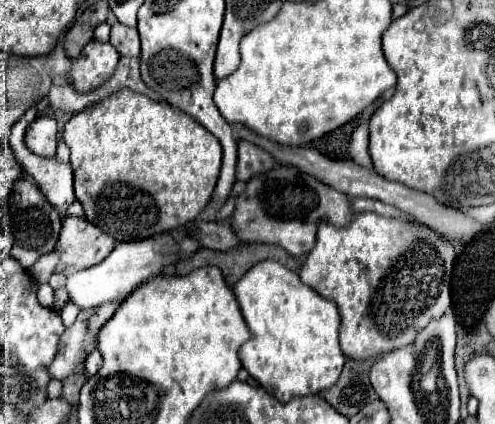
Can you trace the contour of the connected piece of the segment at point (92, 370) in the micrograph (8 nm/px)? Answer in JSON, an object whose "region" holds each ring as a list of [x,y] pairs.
{"region":[[[92,350],[92,354],[86,358],[84,366],[86,366],[86,374],[94,376],[100,370],[100,366],[102,366],[102,354],[100,354],[100,350]]]}

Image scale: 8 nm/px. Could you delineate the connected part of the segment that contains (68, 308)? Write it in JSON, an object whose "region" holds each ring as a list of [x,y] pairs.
{"region":[[[68,302],[68,304],[62,308],[60,316],[62,316],[62,322],[64,322],[64,326],[66,326],[66,328],[74,324],[74,320],[76,320],[78,312],[80,312],[80,308],[78,308],[78,306],[74,306],[72,302]]]}

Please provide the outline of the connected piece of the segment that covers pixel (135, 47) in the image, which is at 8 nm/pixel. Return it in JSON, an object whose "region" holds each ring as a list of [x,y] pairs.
{"region":[[[122,24],[112,26],[110,44],[122,54],[122,56],[138,56],[140,54],[140,38],[136,28],[128,28]]]}

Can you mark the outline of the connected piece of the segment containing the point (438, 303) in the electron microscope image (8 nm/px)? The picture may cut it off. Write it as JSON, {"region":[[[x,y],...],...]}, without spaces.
{"region":[[[360,212],[354,214],[352,222],[342,228],[330,222],[320,224],[316,246],[306,256],[300,278],[320,296],[336,302],[340,312],[340,348],[346,356],[364,360],[410,344],[416,330],[424,328],[432,318],[438,318],[448,310],[454,258],[454,246],[420,222],[386,218],[376,212]]]}

